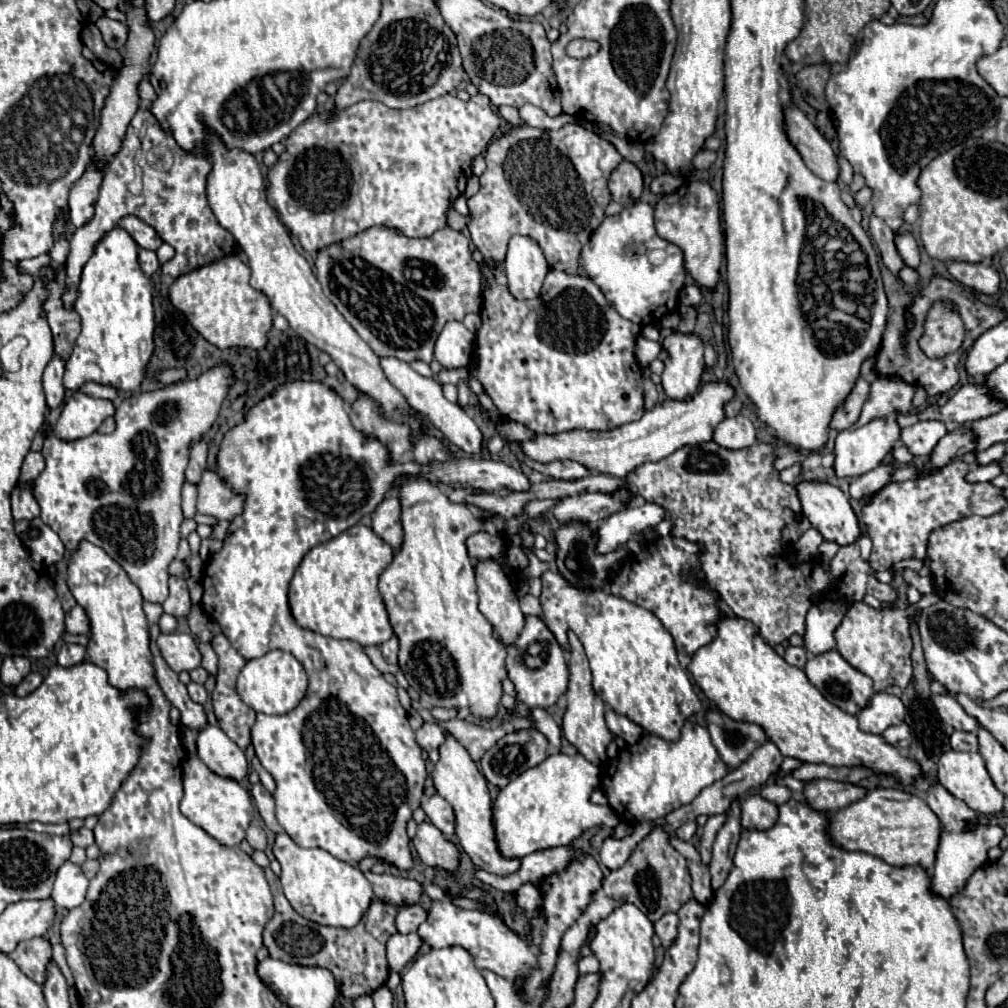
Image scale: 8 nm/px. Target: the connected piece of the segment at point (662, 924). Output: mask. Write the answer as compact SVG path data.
M673 912L665 914L661 920L655 922L655 932L661 938L663 948L669 948L673 944L673 940L677 938L677 926L679 926L679 918Z

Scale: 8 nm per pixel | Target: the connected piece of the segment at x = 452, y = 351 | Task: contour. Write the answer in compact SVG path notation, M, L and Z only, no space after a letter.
M447 322L435 344L435 358L443 368L467 366L475 350L475 334L463 322Z

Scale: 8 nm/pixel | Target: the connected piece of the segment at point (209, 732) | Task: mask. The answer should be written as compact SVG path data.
M207 726L197 736L197 754L207 768L223 778L241 782L247 778L249 764L243 750L217 726Z

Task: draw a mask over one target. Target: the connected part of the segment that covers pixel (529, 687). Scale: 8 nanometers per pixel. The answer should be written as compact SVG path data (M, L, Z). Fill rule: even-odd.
M529 616L517 640L507 646L507 676L515 684L515 708L509 710L513 716L527 718L531 716L533 708L549 708L559 700L561 694L565 694L569 680L565 656L567 652L557 644L543 620Z

